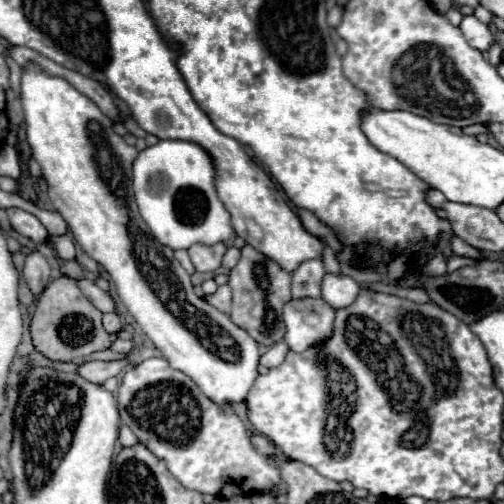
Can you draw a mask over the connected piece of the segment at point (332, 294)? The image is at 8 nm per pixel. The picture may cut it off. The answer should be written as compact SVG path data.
M324 274L320 282L322 300L326 300L332 308L344 308L354 302L358 294L358 284L344 274Z

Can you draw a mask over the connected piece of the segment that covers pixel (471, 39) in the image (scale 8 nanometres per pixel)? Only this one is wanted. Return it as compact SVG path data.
M464 16L460 22L460 30L466 38L466 42L482 52L486 52L492 44L492 34L484 22L480 22L476 16Z

